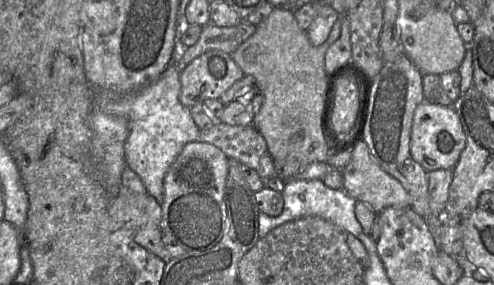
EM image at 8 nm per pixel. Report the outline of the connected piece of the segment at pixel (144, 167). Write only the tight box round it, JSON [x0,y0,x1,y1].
[94,62,200,203]

